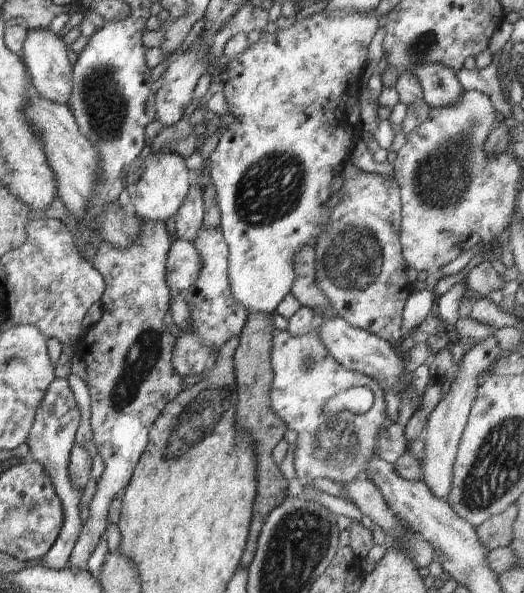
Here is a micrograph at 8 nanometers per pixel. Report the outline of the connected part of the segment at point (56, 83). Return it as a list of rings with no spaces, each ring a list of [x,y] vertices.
[[[42,29],[28,30],[28,37],[22,47],[20,57],[28,69],[28,74],[32,78],[33,90],[46,101],[52,101],[56,105],[66,105],[70,107],[70,97],[72,97],[72,64],[68,60],[68,46],[64,41],[51,31]]]

